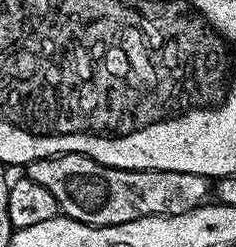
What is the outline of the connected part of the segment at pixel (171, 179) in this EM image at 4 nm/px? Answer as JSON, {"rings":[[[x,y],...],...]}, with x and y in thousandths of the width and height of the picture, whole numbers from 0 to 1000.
{"rings":[[[267,615],[250,632],[144,648],[136,664],[110,668],[106,704],[140,737],[191,753],[191,769],[208,769],[225,802],[242,802],[242,834],[263,870],[347,907],[398,907],[407,923],[564,899],[619,874],[784,866],[881,822],[903,777],[898,733],[852,704],[784,704],[750,688],[513,688],[445,672],[394,640],[322,615]]]}

